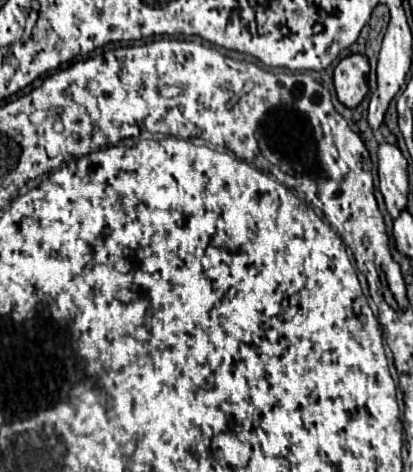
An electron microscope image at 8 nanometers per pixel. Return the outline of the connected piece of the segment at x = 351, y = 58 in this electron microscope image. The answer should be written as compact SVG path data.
M348 55L334 69L334 87L340 103L346 107L356 107L368 93L368 73L370 63L366 55Z

